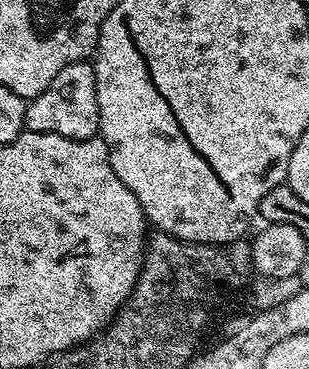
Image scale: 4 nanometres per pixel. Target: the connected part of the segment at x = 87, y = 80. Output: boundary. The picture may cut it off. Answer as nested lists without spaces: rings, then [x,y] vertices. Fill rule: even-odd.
[[[89,61],[72,63],[63,69],[34,99],[25,105],[25,130],[35,133],[55,133],[68,139],[92,139],[101,130],[99,97],[95,93],[95,73]]]

